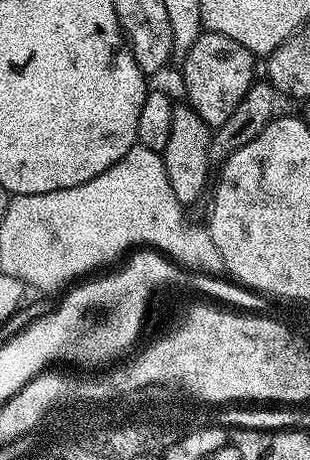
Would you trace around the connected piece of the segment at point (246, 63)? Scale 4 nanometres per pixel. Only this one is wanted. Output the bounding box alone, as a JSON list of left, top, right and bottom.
[181,30,256,128]

